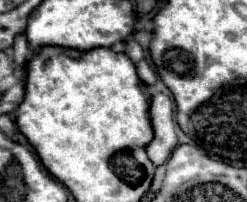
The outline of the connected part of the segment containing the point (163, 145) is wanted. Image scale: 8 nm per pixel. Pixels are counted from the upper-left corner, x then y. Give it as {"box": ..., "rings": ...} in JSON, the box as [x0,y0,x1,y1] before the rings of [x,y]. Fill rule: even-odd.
{"box":[146,93,178,167],"rings":[[[156,93],[152,97],[150,119],[154,127],[154,139],[148,143],[146,153],[150,161],[158,167],[170,157],[174,147],[178,145],[176,129],[174,129],[174,103],[168,95]]]}

